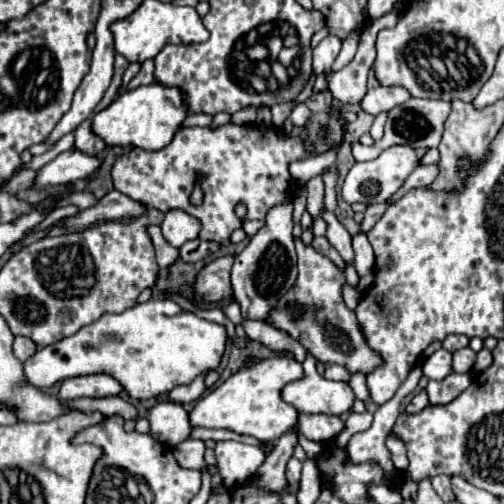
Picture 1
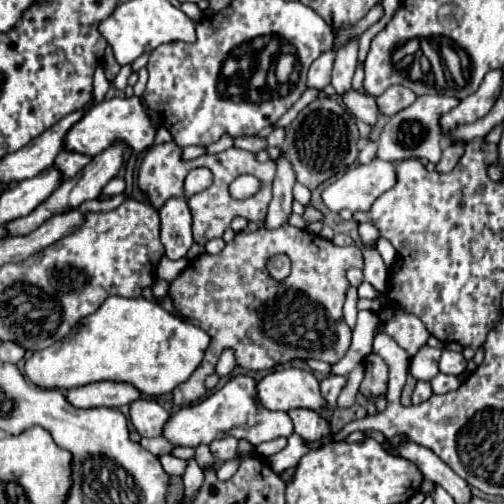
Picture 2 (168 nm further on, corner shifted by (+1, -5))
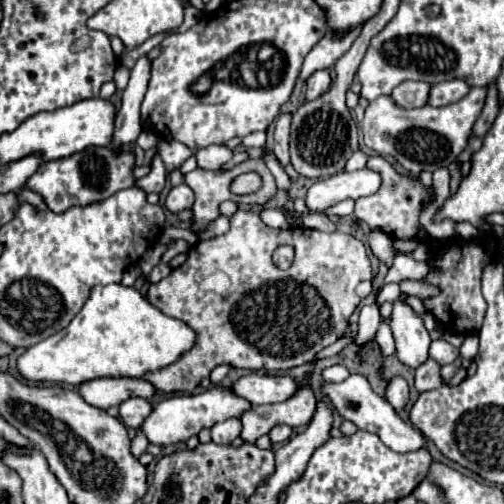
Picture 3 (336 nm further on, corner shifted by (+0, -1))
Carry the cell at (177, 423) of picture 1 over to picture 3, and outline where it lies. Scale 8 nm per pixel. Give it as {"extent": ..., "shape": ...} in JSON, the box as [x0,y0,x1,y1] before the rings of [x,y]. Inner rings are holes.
{"extent":[119,398,153,428],"shape":[[[129,398],[119,406],[119,418],[125,422],[125,426],[139,428],[145,418],[151,414],[153,406],[145,398]]]}

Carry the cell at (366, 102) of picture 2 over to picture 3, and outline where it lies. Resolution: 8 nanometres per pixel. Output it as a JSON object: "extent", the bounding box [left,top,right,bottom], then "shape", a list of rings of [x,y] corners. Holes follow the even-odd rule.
{"extent":[361,86,487,174],"shape":[[[473,86],[467,92],[467,96],[463,96],[455,104],[441,108],[423,106],[423,108],[405,110],[397,106],[389,96],[379,96],[377,100],[369,102],[365,108],[365,116],[361,122],[365,144],[377,154],[391,156],[411,174],[421,174],[423,170],[433,172],[437,168],[447,168],[467,146],[471,126],[481,114],[485,106],[485,98],[487,98],[487,88]]]}

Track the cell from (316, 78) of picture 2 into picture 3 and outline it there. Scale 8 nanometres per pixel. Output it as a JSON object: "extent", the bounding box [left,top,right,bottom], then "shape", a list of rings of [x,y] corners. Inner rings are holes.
{"extent":[307,68,331,100],"shape":[[[329,68],[317,70],[307,78],[307,100],[315,100],[317,96],[321,96],[323,92],[327,92],[331,86],[331,76],[329,76]]]}

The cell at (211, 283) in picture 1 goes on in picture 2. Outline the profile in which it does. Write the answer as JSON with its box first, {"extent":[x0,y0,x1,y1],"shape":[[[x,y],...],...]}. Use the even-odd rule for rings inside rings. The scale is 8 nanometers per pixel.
{"extent":[170,224,364,406],"shape":[[[282,224],[276,230],[258,228],[254,232],[236,232],[234,240],[226,244],[226,248],[220,254],[204,252],[198,258],[190,260],[186,270],[176,280],[170,282],[170,298],[182,320],[208,332],[212,342],[196,372],[184,384],[178,384],[172,390],[174,404],[188,406],[206,394],[204,380],[208,374],[214,372],[214,366],[222,350],[226,348],[234,350],[238,366],[254,372],[272,370],[274,366],[282,366],[292,360],[310,360],[310,358],[336,364],[348,352],[352,338],[352,332],[342,318],[342,306],[346,300],[346,292],[350,288],[346,272],[350,268],[362,270],[362,266],[364,256],[358,246],[336,246],[318,234],[294,228],[290,224]],[[274,254],[286,254],[292,262],[290,276],[280,282],[272,280],[272,276],[268,276],[266,270],[266,262]]]}

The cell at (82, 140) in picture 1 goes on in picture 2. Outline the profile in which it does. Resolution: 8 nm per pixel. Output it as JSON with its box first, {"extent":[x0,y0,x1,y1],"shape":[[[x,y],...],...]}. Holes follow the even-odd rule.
{"extent":[54,150,92,182],"shape":[[[62,150],[62,152],[56,156],[56,160],[54,160],[54,168],[60,172],[60,182],[74,178],[90,160],[92,160],[90,156]]]}

